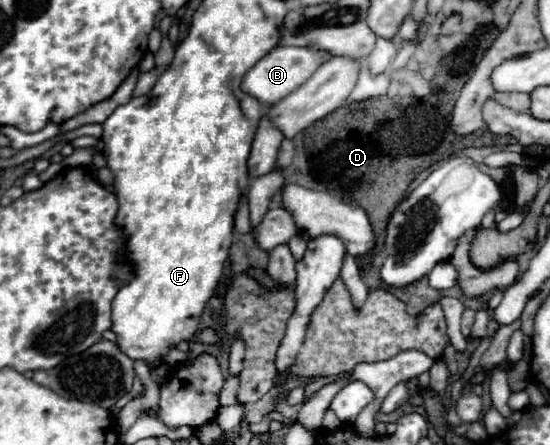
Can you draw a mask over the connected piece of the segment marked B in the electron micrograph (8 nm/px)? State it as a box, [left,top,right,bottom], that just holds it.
[243,48,331,104]

